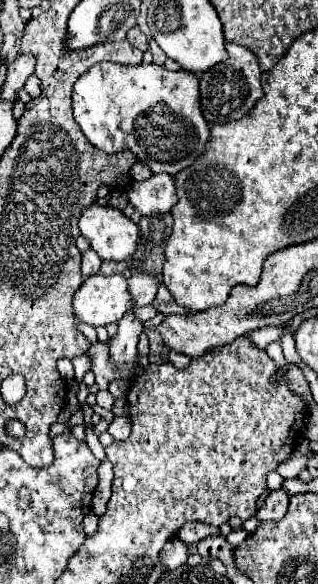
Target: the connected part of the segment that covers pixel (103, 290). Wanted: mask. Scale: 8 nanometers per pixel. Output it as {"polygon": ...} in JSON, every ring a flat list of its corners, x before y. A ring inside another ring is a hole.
{"polygon":[[123,274,89,276,75,292,73,308,75,316,91,326,117,324,133,308,127,278]]}

